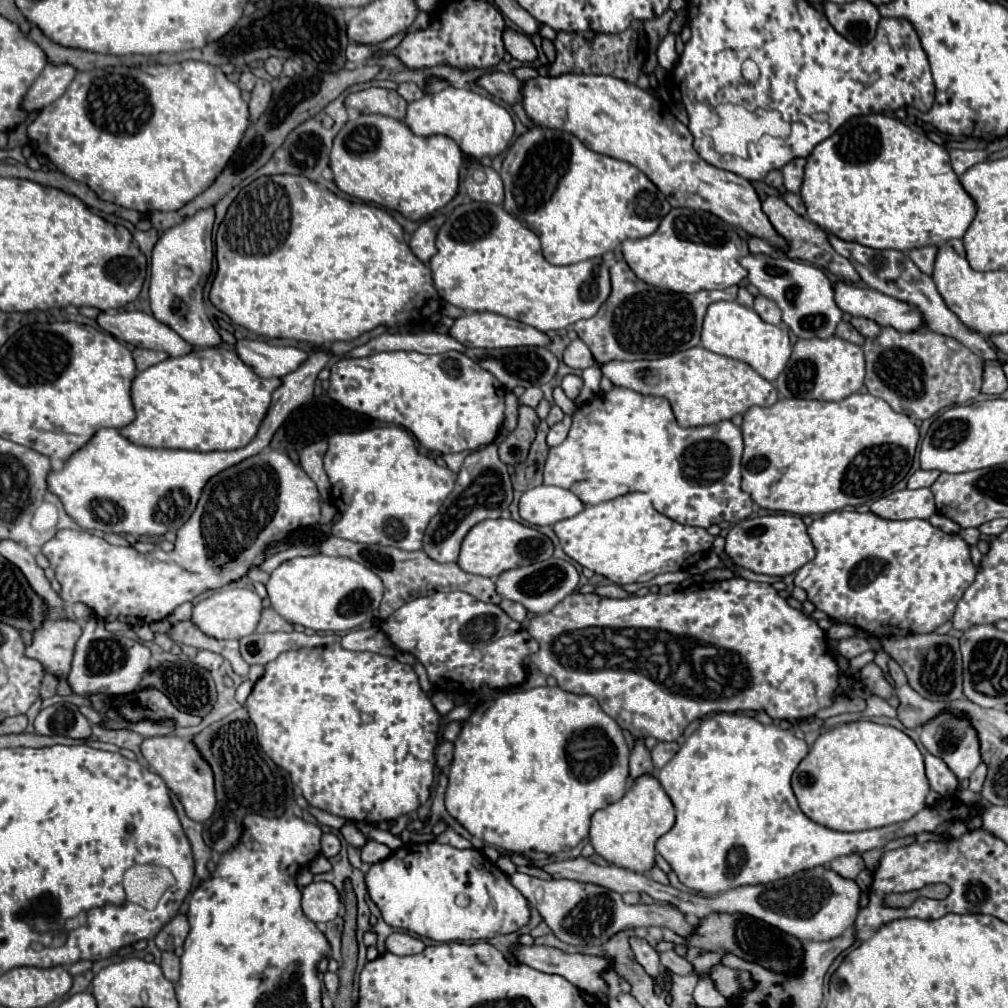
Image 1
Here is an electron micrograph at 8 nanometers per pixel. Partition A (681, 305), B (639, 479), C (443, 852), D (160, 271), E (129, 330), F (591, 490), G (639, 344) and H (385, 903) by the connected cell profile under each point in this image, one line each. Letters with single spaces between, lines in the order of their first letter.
A G
B F
C H
D
E

